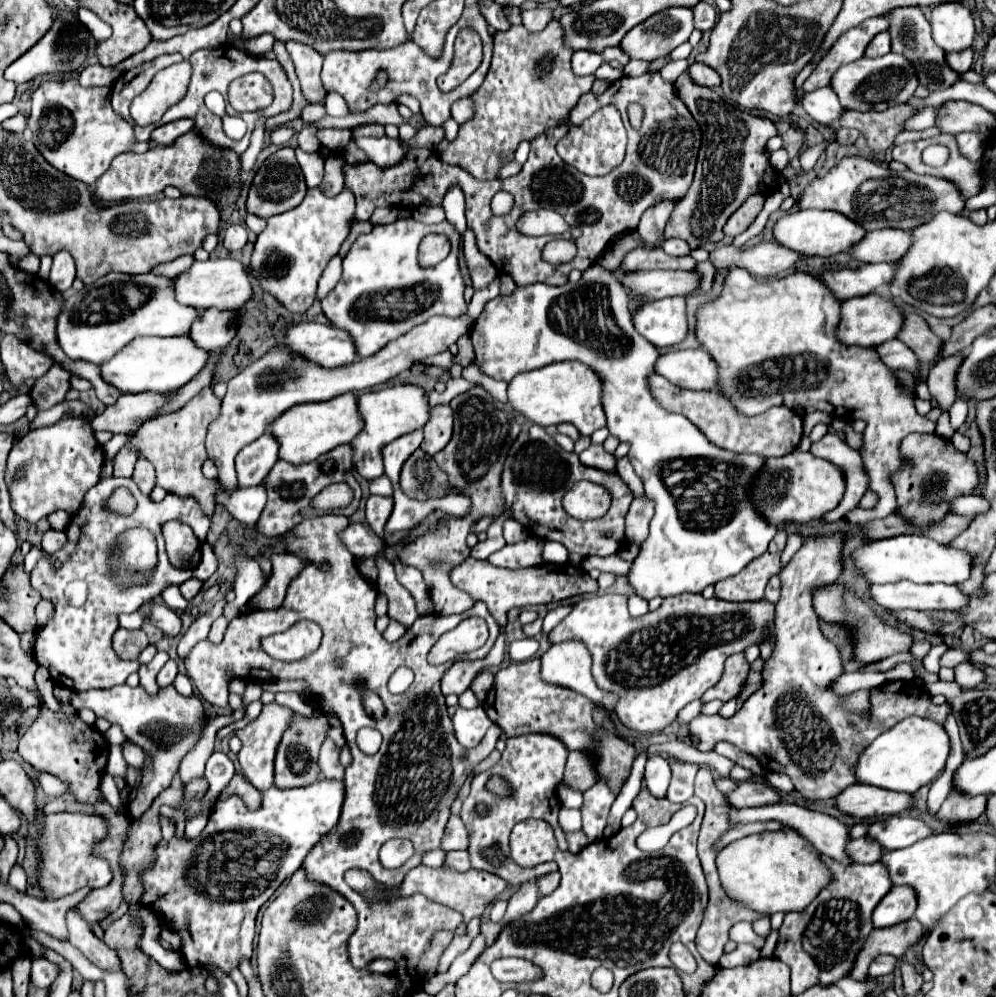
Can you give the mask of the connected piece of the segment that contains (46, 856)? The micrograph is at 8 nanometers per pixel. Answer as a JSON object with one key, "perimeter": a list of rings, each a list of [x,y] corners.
{"perimeter":[[[53,813],[45,817],[41,835],[41,857],[39,857],[39,887],[47,897],[57,899],[61,895],[73,893],[81,887],[105,887],[113,881],[113,871],[109,861],[95,855],[93,847],[107,837],[109,825],[101,815],[85,813]]]}

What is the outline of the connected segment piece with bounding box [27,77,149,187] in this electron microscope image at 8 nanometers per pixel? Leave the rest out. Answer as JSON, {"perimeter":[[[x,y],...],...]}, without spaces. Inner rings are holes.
{"perimeter":[[[77,77],[49,79],[33,91],[27,127],[33,131],[35,147],[55,169],[77,177],[89,187],[109,169],[115,155],[125,151],[144,153],[149,149],[149,143],[135,141],[133,125],[111,107],[109,87],[83,87]]]}

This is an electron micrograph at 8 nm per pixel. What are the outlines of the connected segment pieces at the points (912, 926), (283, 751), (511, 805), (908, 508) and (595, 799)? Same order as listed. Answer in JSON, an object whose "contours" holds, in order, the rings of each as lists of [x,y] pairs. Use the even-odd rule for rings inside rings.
{"contours":[[[[909,919],[891,927],[875,929],[871,937],[867,939],[867,945],[863,947],[863,953],[859,953],[859,961],[855,961],[855,973],[851,973],[853,979],[865,979],[869,963],[881,955],[889,953],[893,957],[903,957],[911,947],[915,947],[925,937],[925,929],[917,919]]],[[[325,715],[319,717],[295,717],[291,729],[283,735],[279,743],[279,753],[275,757],[275,787],[291,789],[291,787],[305,787],[319,781],[321,767],[319,767],[319,749],[327,739],[331,723]]],[[[531,735],[531,737],[511,737],[507,739],[507,747],[501,755],[501,761],[483,771],[477,773],[471,781],[471,793],[469,797],[463,801],[463,809],[461,809],[461,819],[469,831],[469,855],[471,855],[471,865],[473,869],[481,869],[487,873],[493,873],[497,877],[501,877],[507,885],[511,887],[521,887],[527,881],[545,877],[549,873],[557,871],[557,863],[555,861],[547,861],[543,865],[537,865],[533,869],[523,869],[515,862],[509,859],[509,833],[513,829],[515,823],[535,817],[535,819],[543,819],[549,821],[555,829],[555,837],[559,843],[561,851],[567,851],[567,839],[563,829],[557,823],[557,813],[559,813],[559,799],[557,799],[557,783],[563,777],[563,765],[567,761],[569,751],[563,749],[563,745],[559,745],[559,741],[555,741],[555,737],[547,737],[547,735]],[[499,775],[505,779],[505,783],[511,789],[509,797],[497,797],[495,793],[491,793],[487,789],[487,781]]],[[[911,433],[901,443],[903,457],[913,461],[913,467],[905,469],[905,473],[897,475],[897,505],[899,513],[911,521],[919,521],[923,525],[931,525],[931,521],[939,521],[939,517],[947,515],[947,501],[957,495],[969,495],[973,487],[977,487],[977,469],[971,459],[959,453],[949,439],[943,439],[935,433],[921,435]]],[[[597,781],[587,793],[583,793],[585,803],[581,807],[583,813],[583,833],[587,835],[589,843],[603,839],[605,821],[609,815],[609,807],[615,801],[615,795],[607,789],[605,781]]]]}

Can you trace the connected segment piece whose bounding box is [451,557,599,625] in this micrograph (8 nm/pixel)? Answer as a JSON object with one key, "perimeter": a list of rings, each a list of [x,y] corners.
{"perimeter":[[[467,557],[461,565],[457,565],[451,571],[451,583],[469,593],[475,601],[481,599],[487,603],[491,615],[497,619],[497,623],[505,625],[505,613],[511,607],[527,607],[527,605],[541,605],[541,603],[553,603],[563,601],[575,595],[585,593],[597,593],[597,581],[593,581],[585,571],[577,571],[575,567],[565,565],[541,565],[541,567],[527,567],[527,569],[505,569],[495,567],[489,561]]]}

